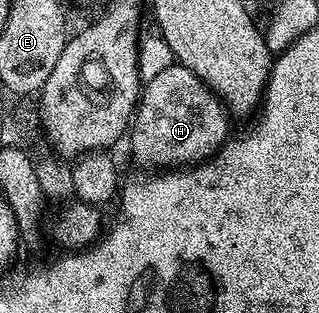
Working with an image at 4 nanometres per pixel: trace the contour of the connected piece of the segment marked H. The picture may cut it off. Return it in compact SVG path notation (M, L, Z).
M172 64L144 85L127 142L133 145L133 154L141 162L158 162L161 168L184 168L212 158L225 145L231 134L229 121L231 115L217 93L195 72Z

